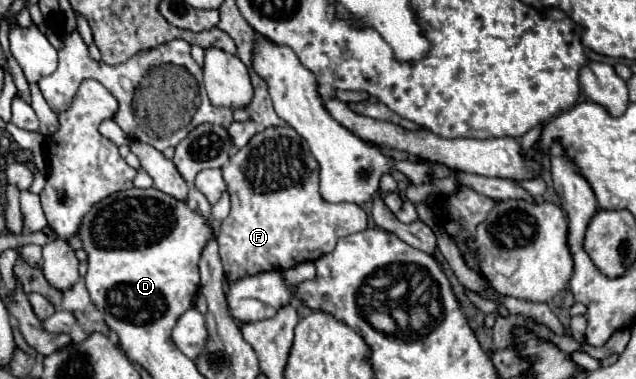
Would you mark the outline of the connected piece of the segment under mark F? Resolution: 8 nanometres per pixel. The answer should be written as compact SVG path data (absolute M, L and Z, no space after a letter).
M291 126L267 128L255 134L247 146L235 150L229 164L223 168L223 178L231 196L231 212L219 226L217 244L229 284L265 270L289 270L303 262L315 262L323 254L329 254L339 238L367 228L367 214L359 204L331 204L321 198L319 164L307 142Z

